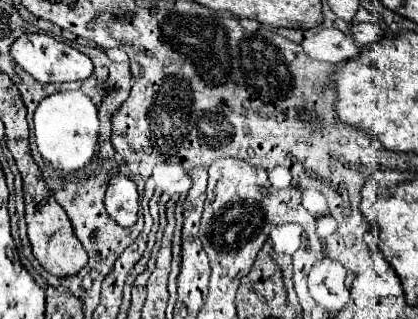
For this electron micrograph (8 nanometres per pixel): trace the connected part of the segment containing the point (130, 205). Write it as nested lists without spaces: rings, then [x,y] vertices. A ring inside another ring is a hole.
[[[113,176],[105,192],[105,210],[109,218],[121,228],[131,228],[137,222],[139,194],[137,186],[127,176]]]

